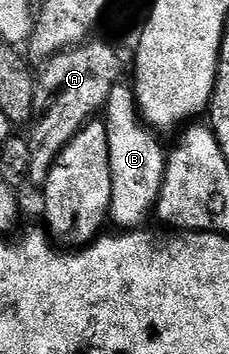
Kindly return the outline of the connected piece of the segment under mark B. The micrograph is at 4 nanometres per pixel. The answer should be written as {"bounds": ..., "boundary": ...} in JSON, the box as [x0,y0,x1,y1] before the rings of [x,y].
{"bounds":[103,82,167,230],"boundary":[[[122,82],[111,90],[111,98],[107,98],[103,109],[103,119],[107,126],[107,146],[111,150],[111,206],[109,207],[109,220],[117,223],[121,230],[137,230],[148,216],[154,215],[157,199],[163,186],[165,177],[165,162],[167,148],[157,141],[158,133],[150,129],[141,118],[137,108],[137,96],[128,83]]]}

